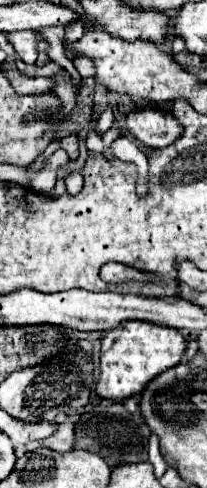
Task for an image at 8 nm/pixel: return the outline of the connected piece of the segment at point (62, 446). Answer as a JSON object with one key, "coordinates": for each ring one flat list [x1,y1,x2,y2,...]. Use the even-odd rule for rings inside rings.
{"coordinates":[[64,419,62,423,58,423,58,431,50,437,50,439,44,439,44,443,58,451,58,453,66,453,66,451,72,451,74,449,74,423,70,419]]}

